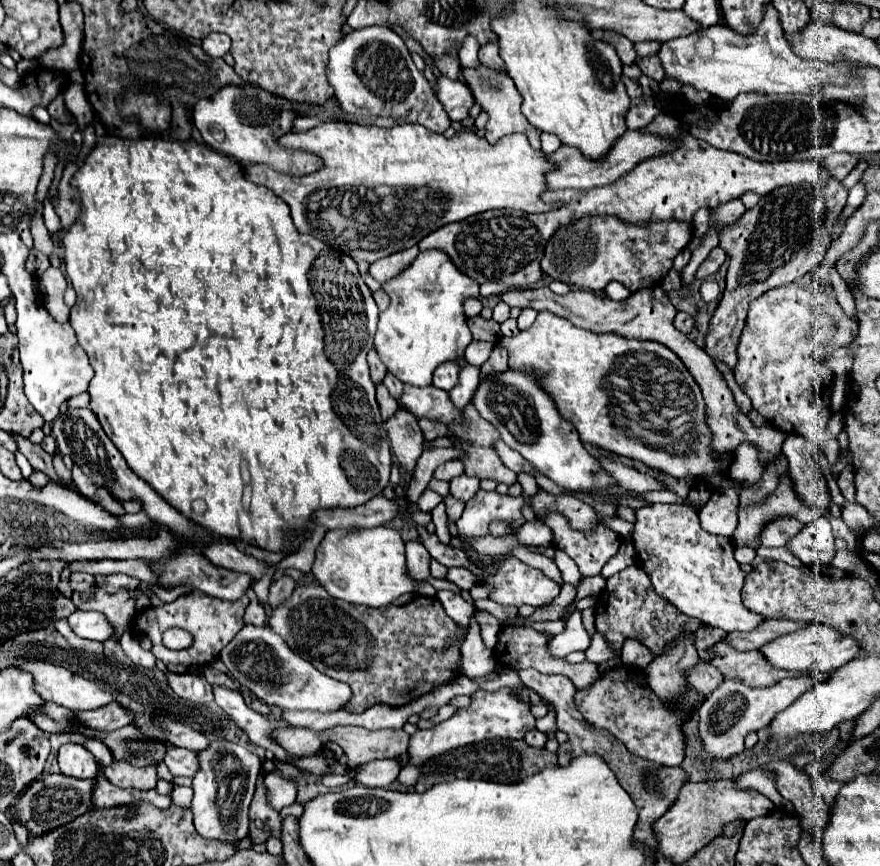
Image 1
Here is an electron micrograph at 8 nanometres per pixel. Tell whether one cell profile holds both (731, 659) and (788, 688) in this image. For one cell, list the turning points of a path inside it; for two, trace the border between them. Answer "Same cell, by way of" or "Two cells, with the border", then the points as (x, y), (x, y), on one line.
Two cells, with the border (722, 674), (737, 678), (749, 687), (763, 688), (776, 685), (783, 679), (800, 677), (807, 673)

